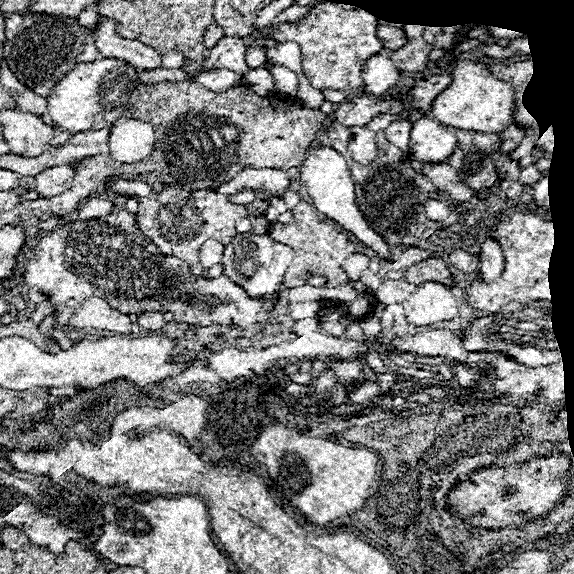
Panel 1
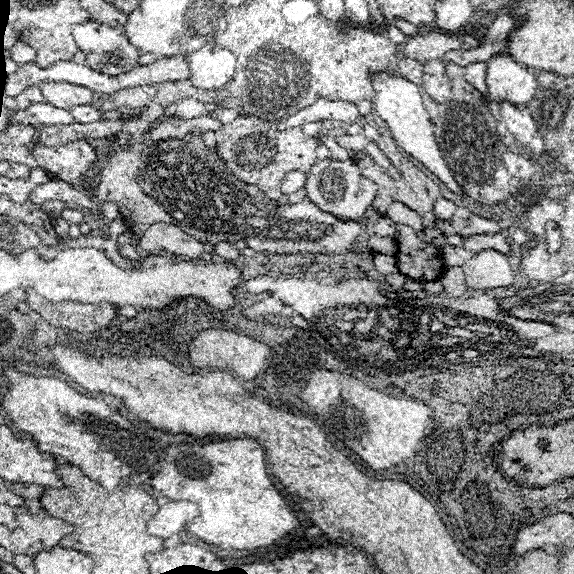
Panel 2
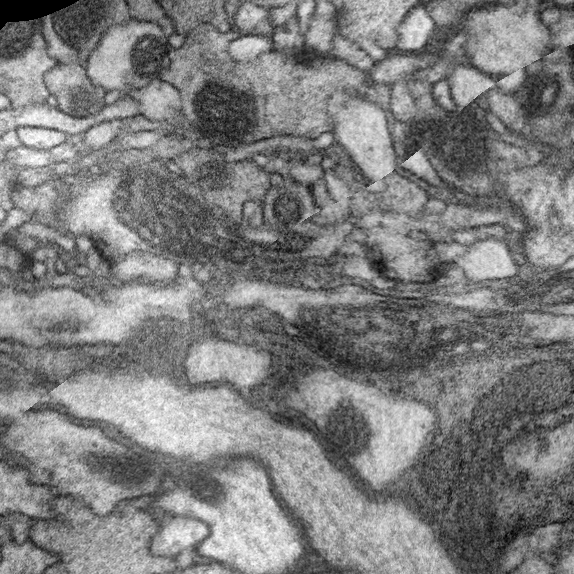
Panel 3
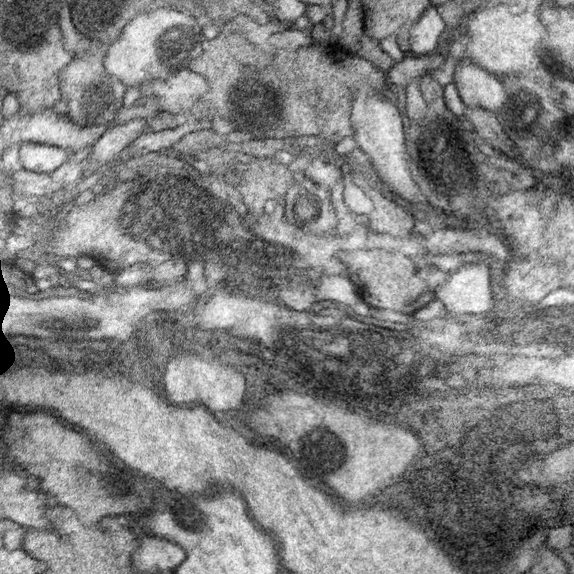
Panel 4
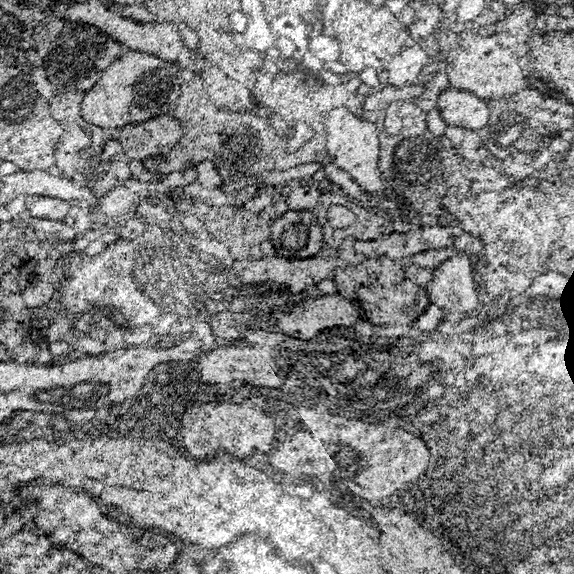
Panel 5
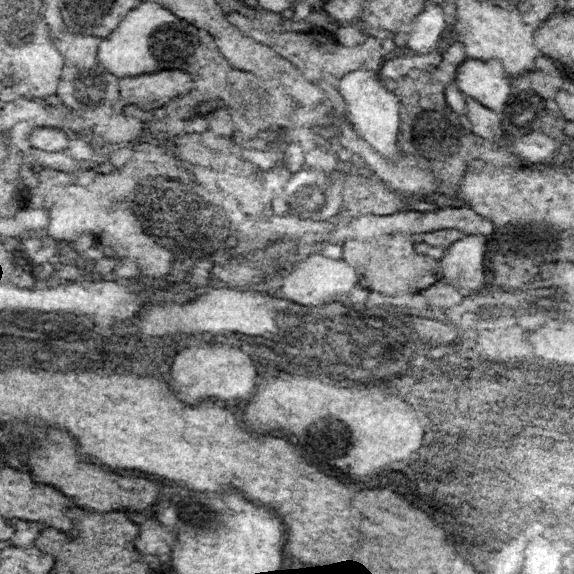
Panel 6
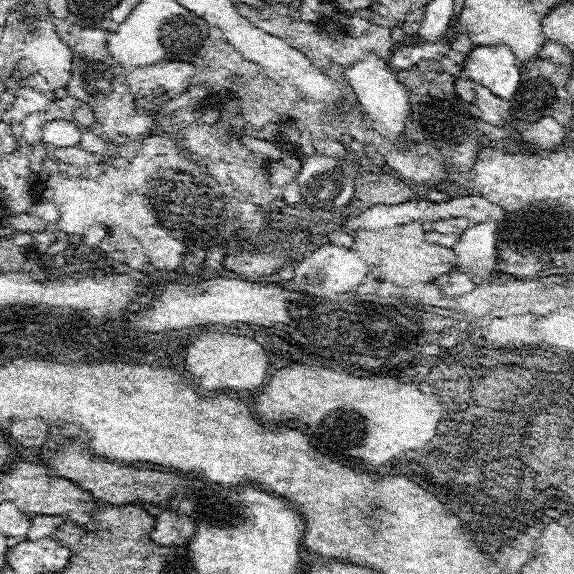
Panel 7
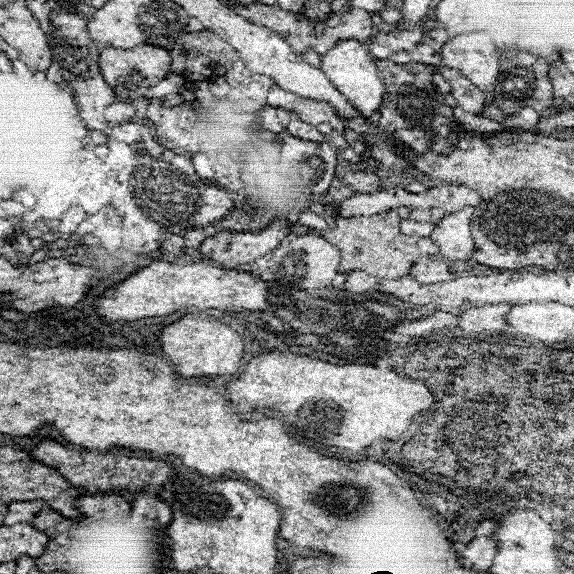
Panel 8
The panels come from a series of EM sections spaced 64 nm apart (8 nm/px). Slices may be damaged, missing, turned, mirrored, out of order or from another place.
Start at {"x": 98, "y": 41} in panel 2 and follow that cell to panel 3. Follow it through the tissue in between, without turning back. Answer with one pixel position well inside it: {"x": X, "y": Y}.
{"x": 77, "y": 96}

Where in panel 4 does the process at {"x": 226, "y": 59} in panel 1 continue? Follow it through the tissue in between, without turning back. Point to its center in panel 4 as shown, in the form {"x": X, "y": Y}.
{"x": 288, "y": 7}

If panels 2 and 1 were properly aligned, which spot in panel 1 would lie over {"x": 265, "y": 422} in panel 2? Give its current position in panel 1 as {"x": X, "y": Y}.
{"x": 207, "y": 479}

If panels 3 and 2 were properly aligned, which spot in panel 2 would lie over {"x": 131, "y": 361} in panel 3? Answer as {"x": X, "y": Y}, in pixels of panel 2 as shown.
{"x": 131, "y": 337}

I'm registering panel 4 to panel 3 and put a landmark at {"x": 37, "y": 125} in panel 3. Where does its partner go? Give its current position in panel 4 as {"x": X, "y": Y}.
{"x": 41, "y": 141}

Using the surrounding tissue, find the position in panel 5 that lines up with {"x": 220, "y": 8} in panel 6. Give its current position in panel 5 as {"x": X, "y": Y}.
{"x": 204, "y": 47}

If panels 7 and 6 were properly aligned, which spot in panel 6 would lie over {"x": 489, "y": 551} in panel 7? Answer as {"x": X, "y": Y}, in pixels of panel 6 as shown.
{"x": 473, "y": 563}

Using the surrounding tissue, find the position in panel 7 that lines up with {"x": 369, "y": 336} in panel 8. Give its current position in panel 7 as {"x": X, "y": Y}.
{"x": 392, "y": 347}

